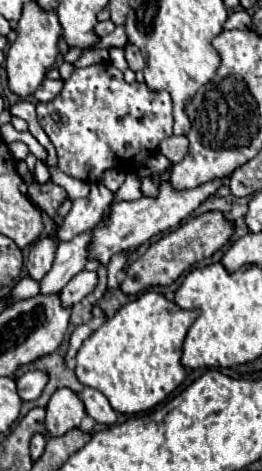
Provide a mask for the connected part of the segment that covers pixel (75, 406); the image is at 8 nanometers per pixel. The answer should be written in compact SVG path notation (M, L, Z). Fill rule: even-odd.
M61 388L51 396L47 404L47 418L45 418L47 434L63 436L69 430L77 428L83 418L85 418L85 406L81 404L79 396L69 388Z

